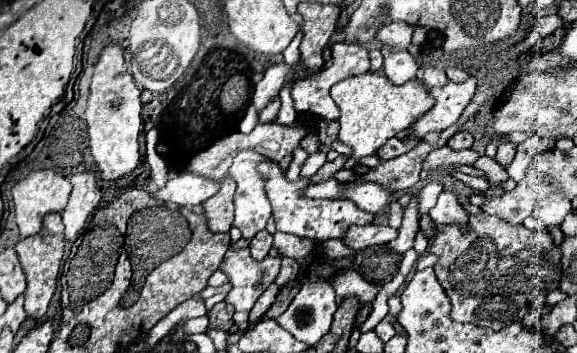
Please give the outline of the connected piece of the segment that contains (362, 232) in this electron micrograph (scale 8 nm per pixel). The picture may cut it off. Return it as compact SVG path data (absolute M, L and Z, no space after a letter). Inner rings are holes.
M365 224L365 226L349 226L345 232L345 246L351 250L363 250L367 246L375 244L387 244L393 238L397 238L397 230L391 226L377 226L377 224Z

